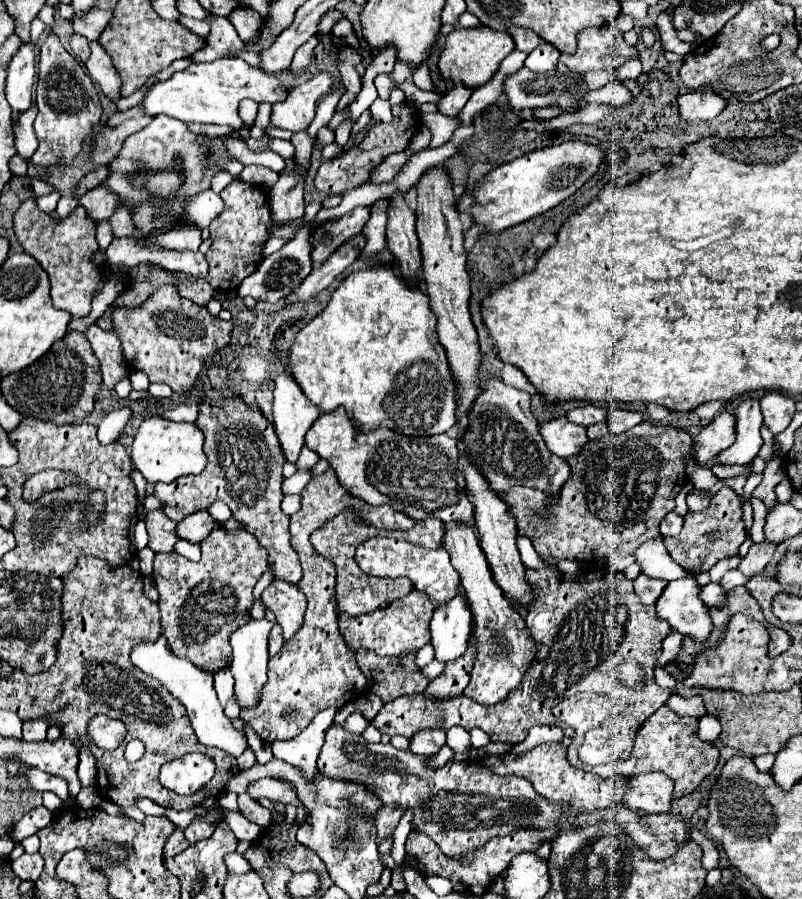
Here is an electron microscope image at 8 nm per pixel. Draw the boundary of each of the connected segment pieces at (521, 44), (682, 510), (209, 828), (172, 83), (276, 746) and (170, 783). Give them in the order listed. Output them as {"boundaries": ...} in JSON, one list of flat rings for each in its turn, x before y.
{"boundaries":[[[510,28,508,30,516,42,516,48,522,52,532,52,534,48,538,48,538,44,542,44,544,40,536,36,536,32,530,32,528,28]],[[686,484,686,486,682,488,682,492,679,492,679,494,675,498,674,511,677,512,679,515,684,516,688,512,686,498,690,490,692,490,692,484]],[[196,820,196,822,192,822,186,830,184,830,184,834,186,834,186,838,188,838,188,842,190,844,196,844,196,842,200,842,200,840,204,840,204,838,210,838,212,836,212,832,214,832,214,824,208,824,208,822,204,822,204,820]],[[220,58,214,62,196,64,192,62,186,70,176,72,166,82,152,86,142,100,146,114,166,114,178,118,182,122,198,122,198,124,222,124,234,130,244,128,246,124,238,116,240,100,250,98,254,102,276,104,286,100,288,90,280,84,274,74,266,74,260,68,248,66,240,58]],[[326,708,310,722,310,726,300,736,296,736,296,738,292,738,288,742,278,742,276,740,272,744,274,758,284,760,288,764,294,764,308,778,314,778,318,752,322,748,322,740,324,740,326,730,334,722,334,714,336,712,338,712,338,708]],[[186,754,160,770,160,784,180,796,190,796,204,788,214,776,214,762,204,754]]]}

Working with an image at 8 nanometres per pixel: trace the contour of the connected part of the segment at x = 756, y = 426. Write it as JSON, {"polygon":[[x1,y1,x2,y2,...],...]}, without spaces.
{"polygon":[[754,396,744,398,736,408,734,416,736,416,736,442,716,456,718,464,748,464,752,462,752,458,756,458,762,446,760,438,762,410,758,398]]}

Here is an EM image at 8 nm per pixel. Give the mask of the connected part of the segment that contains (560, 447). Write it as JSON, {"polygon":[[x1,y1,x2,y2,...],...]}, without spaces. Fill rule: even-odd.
{"polygon":[[564,416,540,424,540,434,548,444,548,450,564,460,576,456,588,444,586,428,568,422]]}

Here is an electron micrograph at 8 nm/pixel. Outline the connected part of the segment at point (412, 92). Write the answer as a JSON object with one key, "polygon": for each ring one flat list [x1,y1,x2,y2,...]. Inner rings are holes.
{"polygon":[[405,81,399,88,405,93,407,104,412,104,415,108,427,102,438,103,442,99,441,93,423,91,413,82]]}

